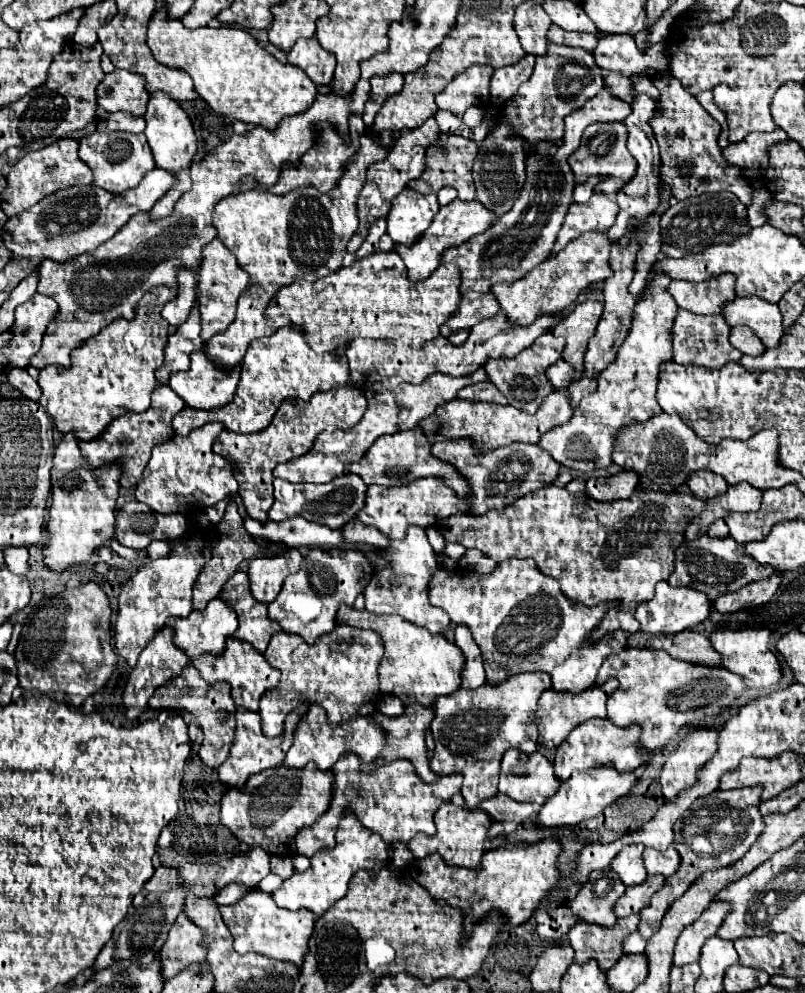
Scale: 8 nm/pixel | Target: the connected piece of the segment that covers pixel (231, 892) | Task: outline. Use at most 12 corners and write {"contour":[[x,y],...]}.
{"contour":[[227,885],[215,895],[217,905],[235,905],[249,893],[249,887]]}

